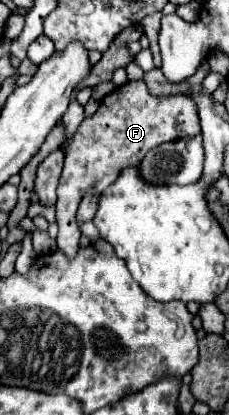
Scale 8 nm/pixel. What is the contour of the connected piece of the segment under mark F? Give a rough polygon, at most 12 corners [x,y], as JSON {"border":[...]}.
{"border":[[127,82],[63,146],[57,246],[79,248],[81,194],[157,144],[201,132],[187,94]]}

